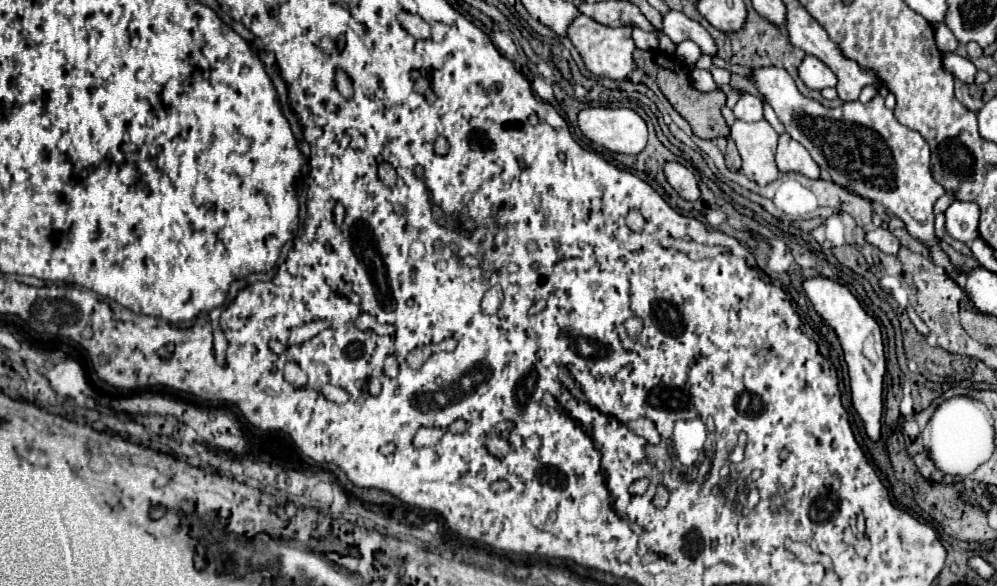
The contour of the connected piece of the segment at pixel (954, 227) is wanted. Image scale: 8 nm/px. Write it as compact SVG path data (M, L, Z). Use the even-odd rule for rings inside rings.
M952 202L946 210L946 230L952 238L960 242L970 242L978 238L978 218L980 210L974 202Z

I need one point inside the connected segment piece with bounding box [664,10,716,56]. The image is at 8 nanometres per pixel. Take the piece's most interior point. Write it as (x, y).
(678, 27)

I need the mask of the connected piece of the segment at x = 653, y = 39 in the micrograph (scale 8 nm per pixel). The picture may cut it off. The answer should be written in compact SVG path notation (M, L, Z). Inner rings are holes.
M634 28L632 38L634 38L636 46L638 46L638 48L642 48L642 50L656 50L656 48L658 48L658 36L656 36L654 32Z

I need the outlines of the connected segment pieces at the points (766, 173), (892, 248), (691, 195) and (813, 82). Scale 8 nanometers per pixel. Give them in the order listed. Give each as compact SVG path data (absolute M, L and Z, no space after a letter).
M736 120L730 130L742 158L742 174L746 174L758 186L766 186L780 178L774 162L778 134L766 120L752 124Z
M874 228L874 230L866 232L866 242L876 246L878 250L882 250L884 254L896 254L900 250L898 238L884 228Z
M666 162L664 176L680 198L684 198L684 200L698 200L700 198L698 182L686 166L682 166L678 162Z
M804 56L798 68L798 76L810 90L824 90L836 84L834 72L822 60L816 60L816 56Z

